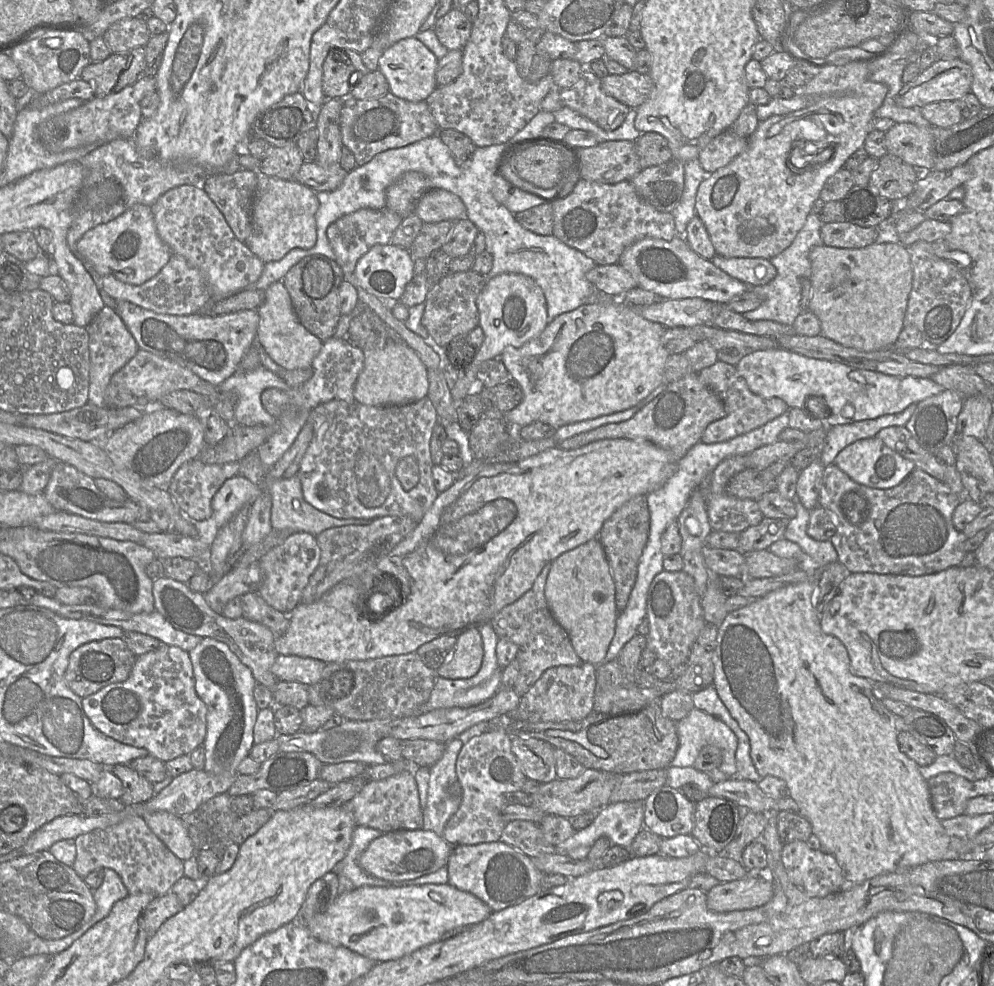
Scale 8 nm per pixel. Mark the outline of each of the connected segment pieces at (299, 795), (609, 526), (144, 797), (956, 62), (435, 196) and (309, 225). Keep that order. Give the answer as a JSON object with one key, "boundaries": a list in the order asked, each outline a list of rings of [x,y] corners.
{"boundaries":[[[[316,779],[306,785],[277,793],[270,811],[291,810],[305,805],[328,791],[333,785],[321,779]]],[[[638,495],[619,507],[603,524],[598,539],[602,544],[615,584],[615,602],[618,614],[627,606],[635,585],[638,563],[648,542],[650,512],[645,495]]],[[[118,764],[111,770],[122,782],[121,801],[126,806],[145,803],[154,796],[153,784],[129,765]]],[[[960,58],[939,59],[915,80],[903,85],[895,97],[898,106],[922,108],[940,101],[962,101],[971,90],[971,67]]],[[[430,189],[418,201],[414,214],[423,223],[467,218],[467,209],[459,196],[444,189]]],[[[259,175],[252,205],[253,232],[246,242],[248,249],[264,264],[282,259],[295,248],[310,249],[316,243],[315,214],[319,209],[316,193],[297,181],[283,180],[276,177]]]]}

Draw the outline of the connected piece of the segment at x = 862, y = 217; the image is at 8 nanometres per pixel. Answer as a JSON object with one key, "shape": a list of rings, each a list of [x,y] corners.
{"shape":[[[854,185],[841,204],[845,220],[860,227],[877,228],[893,212],[893,203],[870,185]]]}

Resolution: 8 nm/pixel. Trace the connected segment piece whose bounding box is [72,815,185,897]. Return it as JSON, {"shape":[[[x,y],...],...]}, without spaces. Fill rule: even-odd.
{"shape":[[[129,816],[116,825],[81,834],[74,841],[76,857],[72,868],[83,879],[95,869],[110,868],[119,874],[129,894],[151,893],[158,897],[169,892],[173,885],[184,877],[185,860],[178,858],[168,849],[149,828],[142,816]]]}

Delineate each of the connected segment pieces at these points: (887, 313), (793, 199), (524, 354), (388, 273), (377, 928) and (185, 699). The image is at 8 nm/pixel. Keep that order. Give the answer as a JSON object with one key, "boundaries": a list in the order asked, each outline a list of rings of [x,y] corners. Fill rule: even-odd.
{"boundaries":[[[[874,243],[864,248],[837,248],[824,244],[810,251],[812,297],[808,310],[820,320],[821,334],[844,346],[864,352],[892,350],[904,327],[913,285],[911,255],[901,243]]],[[[871,57],[868,61],[818,67],[818,72],[798,91],[810,99],[808,106],[759,122],[755,132],[748,138],[746,150],[726,166],[704,178],[697,191],[695,209],[696,215],[707,228],[716,255],[770,260],[792,244],[811,213],[814,202],[820,198],[826,181],[844,168],[846,160],[863,147],[868,133],[872,130],[871,120],[888,92],[885,84],[868,79],[868,62],[875,59]],[[804,145],[817,147],[814,152],[829,150],[829,160],[817,165],[795,167],[796,171],[793,172],[787,165],[787,156],[794,146],[801,148]]],[[[586,303],[575,310],[558,315],[553,321],[548,323],[540,335],[526,342],[521,347],[507,346],[499,357],[506,366],[509,377],[517,381],[524,394],[521,403],[505,414],[506,420],[514,427],[523,427],[533,422],[543,422],[557,429],[567,424],[613,414],[635,406],[664,382],[664,368],[670,356],[663,343],[665,330],[666,328],[663,325],[645,319],[636,312],[633,305],[627,303]]],[[[377,244],[358,260],[354,276],[365,291],[379,299],[399,300],[414,276],[413,269],[408,249]]],[[[424,884],[411,886],[361,886],[337,896],[323,912],[315,914],[305,927],[318,940],[342,946],[374,962],[399,959],[403,956],[438,942],[447,936],[475,925],[486,919],[492,910],[473,894],[445,884]]],[[[163,643],[160,647],[153,651],[147,652],[140,656],[136,656],[135,664],[127,680],[125,680],[124,682],[107,685],[96,693],[84,697],[82,699],[82,706],[90,722],[98,731],[124,744],[138,748],[145,748],[146,750],[148,750],[150,755],[160,759],[163,762],[172,760],[181,755],[189,755],[197,747],[203,746],[203,742],[206,737],[207,707],[196,693],[193,665],[189,653],[177,646],[167,645]]]]}

